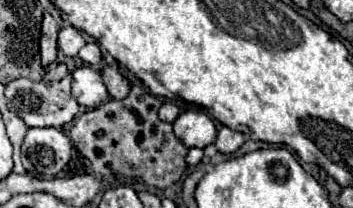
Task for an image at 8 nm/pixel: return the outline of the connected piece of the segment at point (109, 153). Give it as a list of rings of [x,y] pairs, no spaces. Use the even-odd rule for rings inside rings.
[[[132,87],[126,99],[110,99],[98,109],[78,115],[70,131],[70,139],[92,163],[92,169],[96,173],[122,173],[126,177],[140,177],[150,187],[166,189],[186,173],[188,147],[184,147],[180,139],[176,139],[170,123],[158,119],[160,105],[160,99],[144,87]]]

